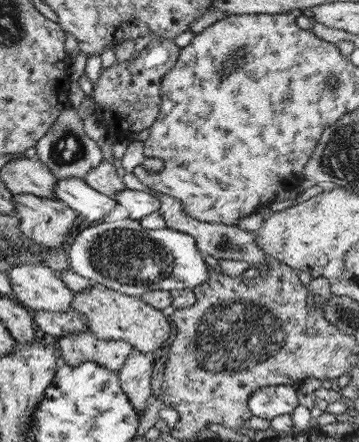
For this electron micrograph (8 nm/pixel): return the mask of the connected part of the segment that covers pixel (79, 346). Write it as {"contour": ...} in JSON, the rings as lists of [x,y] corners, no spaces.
{"contour":[[[84,329],[79,333],[66,333],[57,340],[59,346],[59,362],[74,366],[82,361],[92,361],[102,368],[118,372],[122,363],[125,362],[128,354],[133,349],[129,342],[115,341],[115,340],[102,340],[96,338],[89,329]]]}

